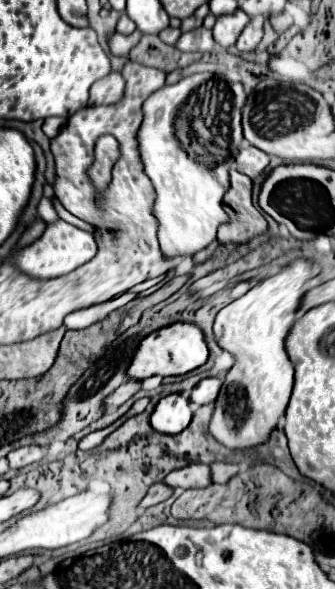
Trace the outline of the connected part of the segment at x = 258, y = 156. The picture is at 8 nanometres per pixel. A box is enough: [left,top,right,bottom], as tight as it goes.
[236,146,270,180]

